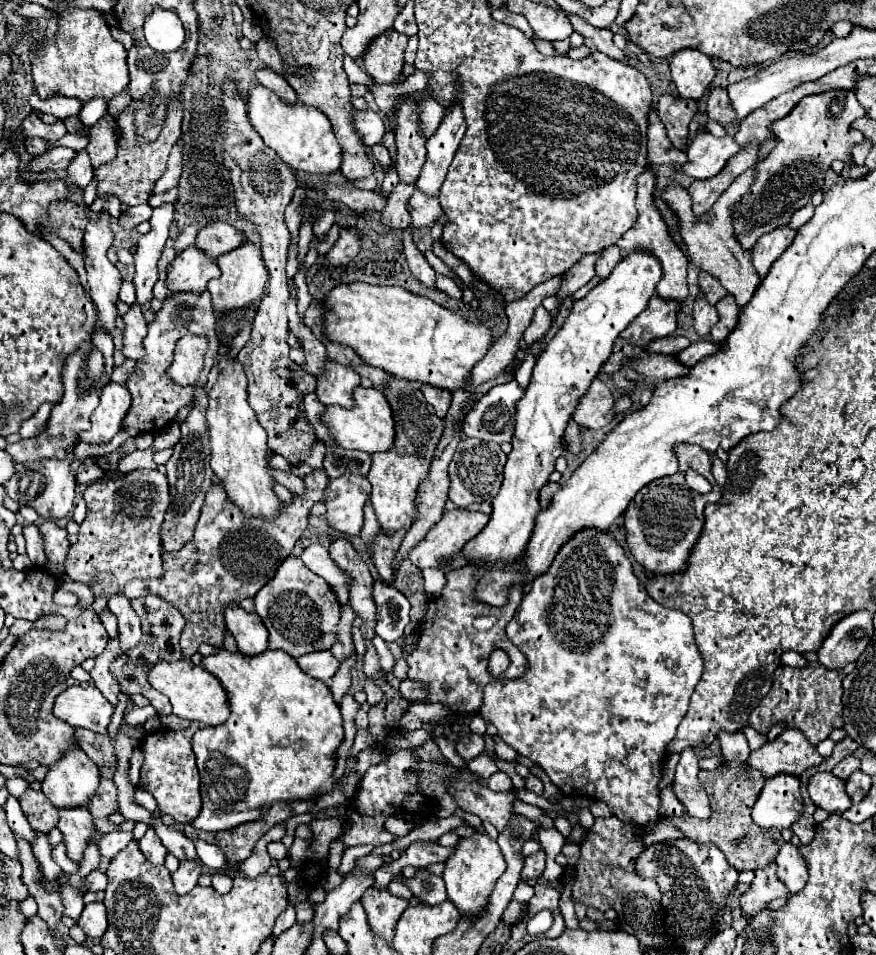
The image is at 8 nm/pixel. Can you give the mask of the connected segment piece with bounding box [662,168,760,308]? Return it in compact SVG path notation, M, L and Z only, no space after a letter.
M750 168L748 172L744 172L742 176L738 176L730 188L718 198L718 202L704 214L704 216L694 216L692 212L692 204L690 204L690 196L688 192L676 184L676 182L670 182L668 188L664 190L662 198L664 202L672 208L672 212L678 216L678 222L680 222L680 236L682 236L682 242L686 246L686 254L690 256L690 262L712 274L714 278L720 280L720 284L728 290L728 294L732 294L736 298L736 304L738 308L744 308L752 294L756 292L756 286L760 284L760 276L756 274L756 270L752 270L752 262L750 262L750 254L746 250L742 250L742 246L738 246L736 238L734 238L734 232L732 232L732 216L730 216L730 208L738 203L744 194L750 189L750 184L754 180L754 168Z

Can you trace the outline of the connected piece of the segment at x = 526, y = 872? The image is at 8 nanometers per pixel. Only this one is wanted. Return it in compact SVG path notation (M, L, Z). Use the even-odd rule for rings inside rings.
M540 850L540 852L526 857L521 871L521 880L527 881L530 880L530 878L538 878L538 876L542 874L542 870L544 870L544 860L546 860L544 850Z

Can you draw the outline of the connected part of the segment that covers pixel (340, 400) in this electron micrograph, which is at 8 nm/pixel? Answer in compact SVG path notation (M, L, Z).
M326 360L324 372L318 374L316 378L318 378L316 394L324 406L330 404L338 404L344 408L352 406L352 390L360 384L360 376L352 368L342 366L334 360Z

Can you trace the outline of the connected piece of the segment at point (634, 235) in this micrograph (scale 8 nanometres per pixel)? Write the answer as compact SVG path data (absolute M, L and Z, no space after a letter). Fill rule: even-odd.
M646 166L646 170L638 176L638 194L636 194L638 220L636 220L634 228L628 230L628 232L616 242L616 245L621 250L623 249L627 252L643 250L652 253L656 258L660 258L660 266L662 266L662 270L664 270L664 278L660 278L660 282L658 282L658 286L656 286L656 292L658 292L662 298L670 298L670 300L684 302L684 300L688 298L688 284L686 284L688 258L686 258L686 254L672 242L672 238L670 238L670 234L668 234L668 228L666 228L660 212L658 212L656 206L654 206L654 200L652 200L654 184L656 184L656 178L654 178L650 166Z

